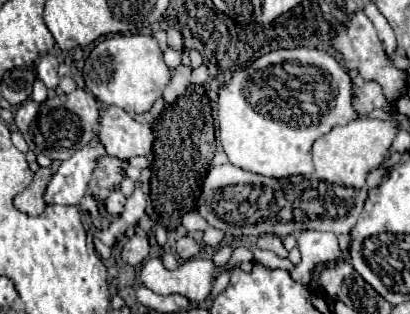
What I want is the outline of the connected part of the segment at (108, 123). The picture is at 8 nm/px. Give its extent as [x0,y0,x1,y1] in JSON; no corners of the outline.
[99,107,153,159]

